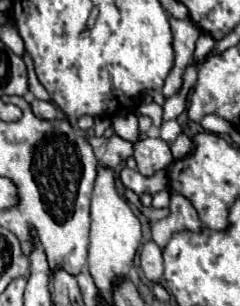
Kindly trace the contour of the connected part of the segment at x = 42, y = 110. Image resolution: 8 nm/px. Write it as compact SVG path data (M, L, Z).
M34 99L34 101L32 101L32 111L34 111L34 115L40 117L40 119L54 119L54 117L58 115L54 103L50 103L50 101L40 101L40 99Z

